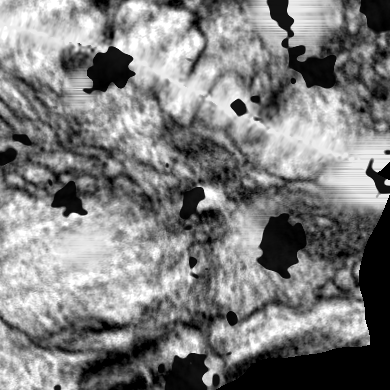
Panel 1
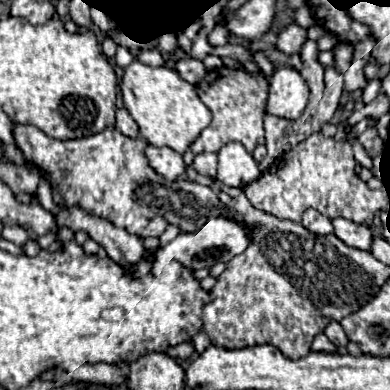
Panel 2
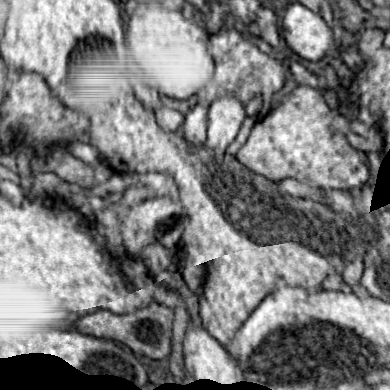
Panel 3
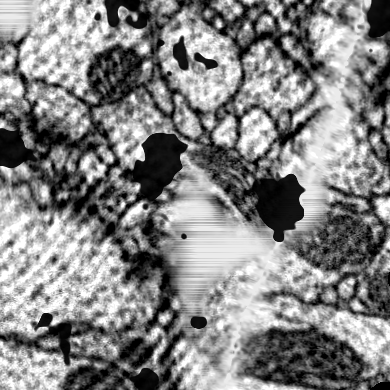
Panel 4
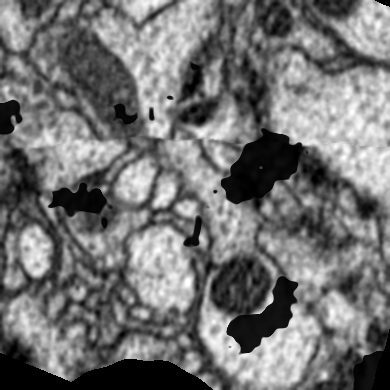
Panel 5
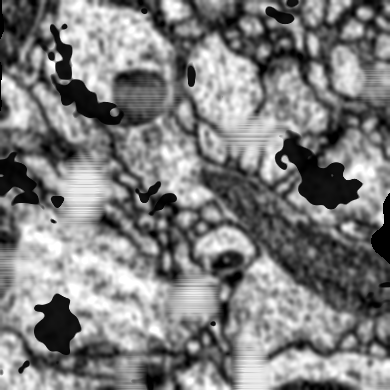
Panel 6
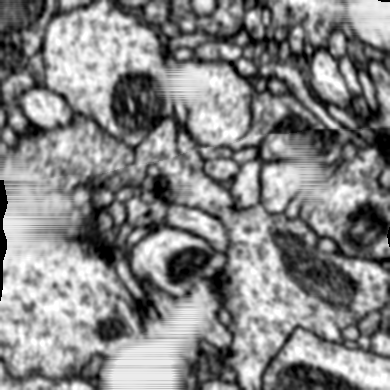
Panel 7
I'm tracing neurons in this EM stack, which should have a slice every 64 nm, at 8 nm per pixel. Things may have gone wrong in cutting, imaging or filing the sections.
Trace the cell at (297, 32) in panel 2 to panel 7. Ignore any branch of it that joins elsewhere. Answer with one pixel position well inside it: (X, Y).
(337, 43)

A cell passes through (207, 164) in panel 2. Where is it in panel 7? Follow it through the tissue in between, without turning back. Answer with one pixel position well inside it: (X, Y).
(245, 192)

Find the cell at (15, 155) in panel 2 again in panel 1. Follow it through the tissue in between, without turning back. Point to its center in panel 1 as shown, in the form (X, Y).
(14, 93)

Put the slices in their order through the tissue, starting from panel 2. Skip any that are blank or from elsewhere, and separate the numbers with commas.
2, 1, 6, 4, 3, 5, 7

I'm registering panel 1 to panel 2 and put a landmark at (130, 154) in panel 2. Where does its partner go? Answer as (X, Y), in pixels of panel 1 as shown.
(143, 100)

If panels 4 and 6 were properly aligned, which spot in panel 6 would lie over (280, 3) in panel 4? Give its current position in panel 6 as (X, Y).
(300, 30)

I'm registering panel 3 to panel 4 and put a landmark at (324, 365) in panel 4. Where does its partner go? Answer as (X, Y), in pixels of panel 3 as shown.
(333, 355)

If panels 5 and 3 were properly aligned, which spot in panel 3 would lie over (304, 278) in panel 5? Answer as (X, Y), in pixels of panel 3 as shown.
(30, 101)

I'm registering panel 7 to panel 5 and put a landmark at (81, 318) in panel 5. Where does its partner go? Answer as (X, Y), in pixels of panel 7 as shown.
(277, 28)

